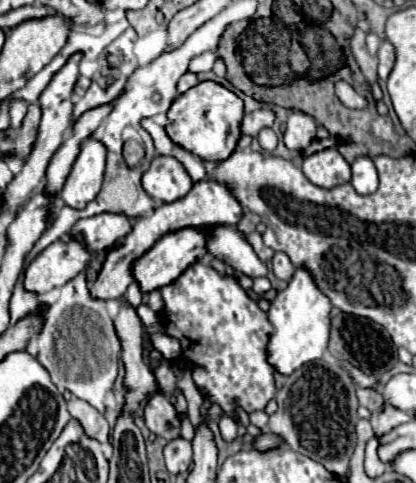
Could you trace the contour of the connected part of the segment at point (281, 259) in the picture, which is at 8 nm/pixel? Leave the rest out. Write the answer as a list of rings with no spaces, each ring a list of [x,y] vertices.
[[[276,253],[276,255],[272,257],[272,271],[274,271],[274,275],[276,275],[278,279],[288,281],[288,279],[294,275],[294,269],[296,269],[296,267],[290,263],[290,259],[288,259],[286,253]]]

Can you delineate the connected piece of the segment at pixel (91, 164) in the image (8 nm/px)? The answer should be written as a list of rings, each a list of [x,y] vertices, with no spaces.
[[[92,137],[86,139],[64,183],[62,201],[76,209],[86,207],[86,203],[90,203],[100,191],[104,167],[106,167],[106,145]]]

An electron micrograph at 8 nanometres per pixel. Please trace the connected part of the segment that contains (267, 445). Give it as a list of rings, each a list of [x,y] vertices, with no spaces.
[[[266,433],[266,435],[260,435],[260,437],[256,437],[256,449],[258,451],[266,451],[266,449],[272,449],[272,447],[278,447],[278,445],[282,445],[282,441],[276,437],[276,435],[272,435],[272,433]]]

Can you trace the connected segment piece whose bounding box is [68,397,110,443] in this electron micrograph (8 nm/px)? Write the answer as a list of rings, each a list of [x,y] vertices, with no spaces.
[[[72,397],[68,401],[68,411],[74,419],[78,419],[84,427],[84,431],[98,439],[100,443],[108,443],[108,433],[110,433],[110,427],[108,427],[108,421],[104,419],[104,415],[100,411],[96,411],[90,403],[78,399],[78,397]]]

